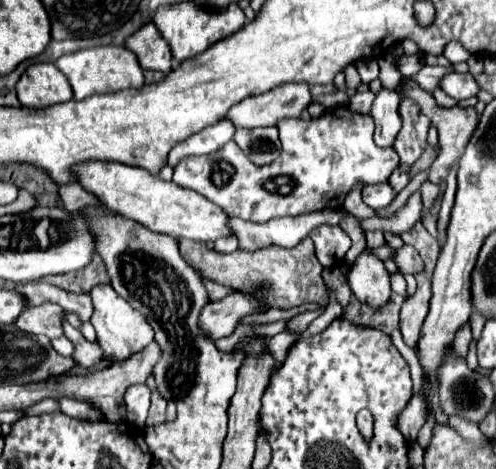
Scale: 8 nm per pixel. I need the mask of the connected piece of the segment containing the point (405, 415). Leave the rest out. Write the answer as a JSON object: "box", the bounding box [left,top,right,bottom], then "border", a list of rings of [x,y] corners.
{"box":[399,396,429,442],"border":[[[413,396],[409,400],[409,404],[407,404],[407,408],[401,412],[401,416],[399,416],[399,430],[403,434],[407,434],[407,440],[411,440],[411,442],[415,440],[419,428],[425,422],[427,412],[429,412],[427,408],[429,406],[427,406],[427,402],[425,402],[423,396]]]}

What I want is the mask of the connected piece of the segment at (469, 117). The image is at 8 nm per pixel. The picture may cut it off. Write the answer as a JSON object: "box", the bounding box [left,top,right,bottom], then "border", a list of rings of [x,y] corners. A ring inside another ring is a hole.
{"box":[399,80,477,184],"border":[[[405,80],[405,82],[401,82],[401,92],[399,92],[399,96],[407,96],[407,98],[411,98],[415,104],[419,104],[419,108],[421,108],[421,112],[427,116],[427,118],[431,118],[431,122],[437,126],[437,130],[439,130],[439,156],[435,158],[435,162],[433,162],[433,166],[429,168],[429,180],[431,182],[435,182],[435,184],[439,184],[439,180],[443,180],[443,178],[447,178],[447,168],[451,166],[451,164],[455,164],[459,158],[461,158],[461,154],[463,154],[463,148],[467,146],[467,142],[471,140],[471,136],[473,136],[473,132],[475,132],[475,128],[477,128],[477,112],[475,112],[475,108],[461,108],[461,106],[455,106],[455,108],[441,108],[437,102],[435,102],[435,98],[433,98],[433,94],[431,92],[427,92],[427,90],[423,90],[417,82],[413,82],[413,80]]]}

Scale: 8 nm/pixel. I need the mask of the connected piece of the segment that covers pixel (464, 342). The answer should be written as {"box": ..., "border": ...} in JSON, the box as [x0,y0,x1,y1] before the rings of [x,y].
{"box":[455,324,471,356],"border":[[[465,324],[465,326],[461,326],[459,330],[457,330],[457,334],[455,334],[455,350],[459,350],[459,356],[467,356],[467,348],[469,348],[469,342],[471,342],[471,326],[469,324]]]}

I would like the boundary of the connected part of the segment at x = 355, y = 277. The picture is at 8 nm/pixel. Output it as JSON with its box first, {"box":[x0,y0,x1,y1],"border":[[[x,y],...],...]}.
{"box":[347,248,391,308],"border":[[[365,248],[357,256],[347,274],[347,280],[355,298],[373,308],[383,306],[391,296],[389,272],[385,270],[383,262],[371,252],[371,248]]]}

